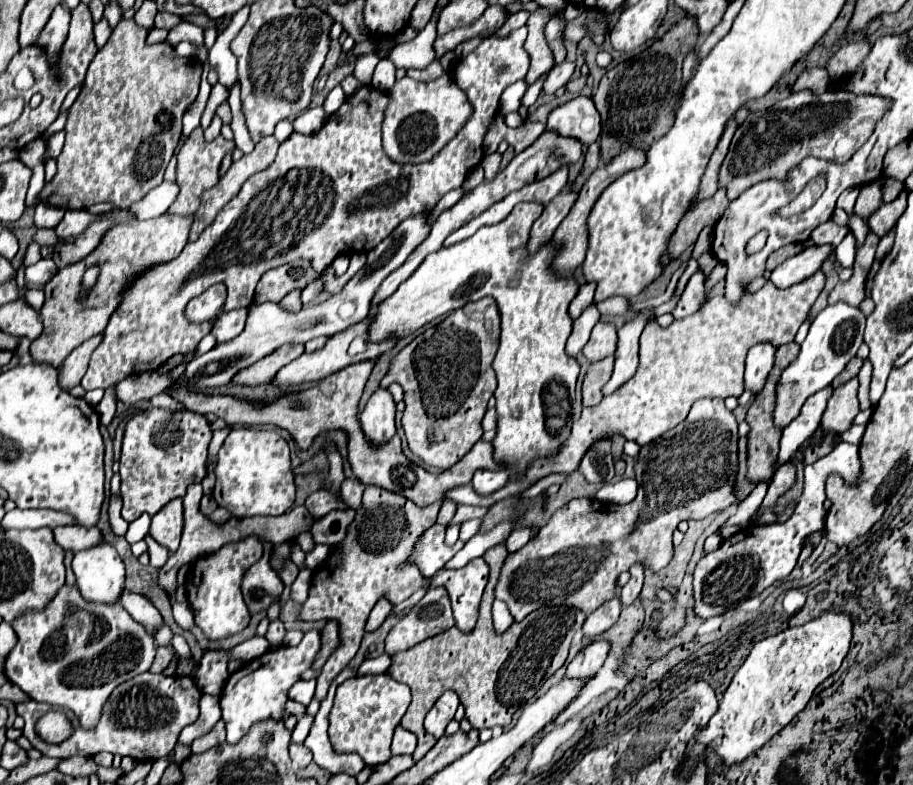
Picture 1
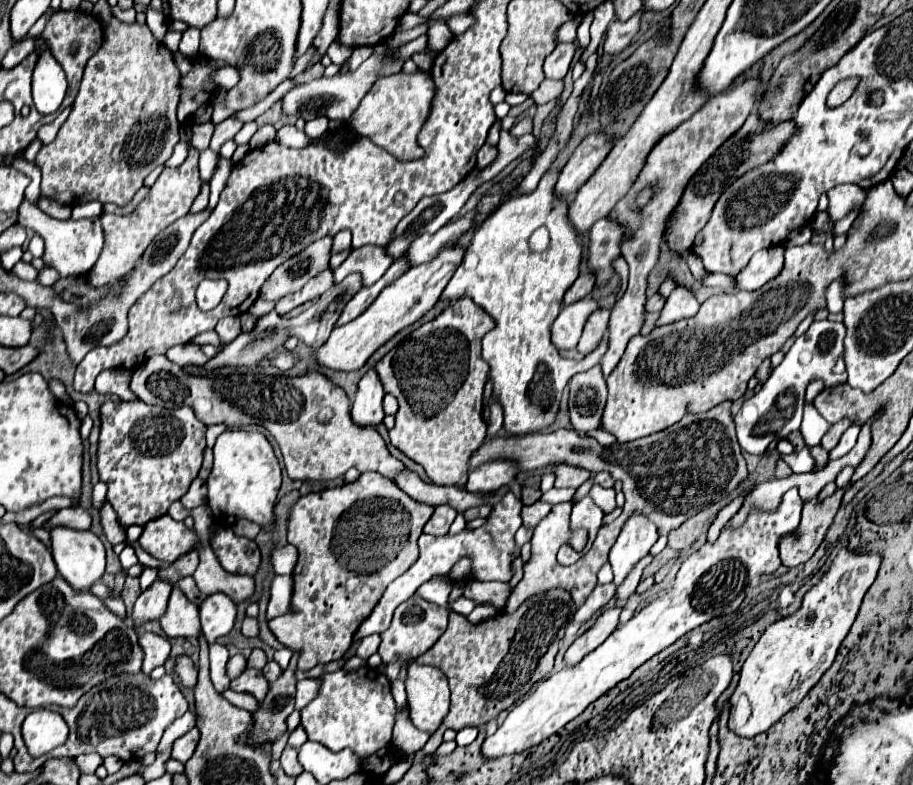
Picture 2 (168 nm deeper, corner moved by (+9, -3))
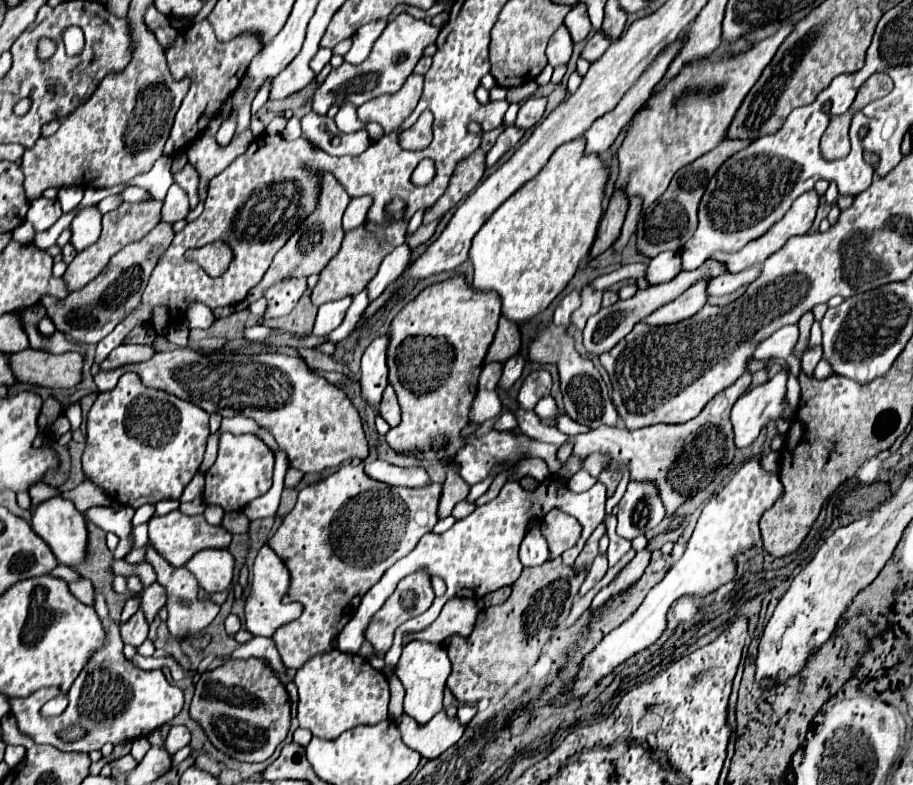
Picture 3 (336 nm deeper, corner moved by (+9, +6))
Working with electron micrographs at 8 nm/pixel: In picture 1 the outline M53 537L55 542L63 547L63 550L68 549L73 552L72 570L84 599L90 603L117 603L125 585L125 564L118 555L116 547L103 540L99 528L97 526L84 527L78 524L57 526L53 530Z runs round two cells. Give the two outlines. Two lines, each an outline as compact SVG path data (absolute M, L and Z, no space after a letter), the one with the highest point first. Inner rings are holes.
M57 526L53 530L53 537L63 550L70 550L75 554L77 551L94 547L103 541L101 531L97 526L84 527L75 526Z
M107 541L77 551L72 570L84 599L90 603L115 604L125 585L125 564L116 547Z

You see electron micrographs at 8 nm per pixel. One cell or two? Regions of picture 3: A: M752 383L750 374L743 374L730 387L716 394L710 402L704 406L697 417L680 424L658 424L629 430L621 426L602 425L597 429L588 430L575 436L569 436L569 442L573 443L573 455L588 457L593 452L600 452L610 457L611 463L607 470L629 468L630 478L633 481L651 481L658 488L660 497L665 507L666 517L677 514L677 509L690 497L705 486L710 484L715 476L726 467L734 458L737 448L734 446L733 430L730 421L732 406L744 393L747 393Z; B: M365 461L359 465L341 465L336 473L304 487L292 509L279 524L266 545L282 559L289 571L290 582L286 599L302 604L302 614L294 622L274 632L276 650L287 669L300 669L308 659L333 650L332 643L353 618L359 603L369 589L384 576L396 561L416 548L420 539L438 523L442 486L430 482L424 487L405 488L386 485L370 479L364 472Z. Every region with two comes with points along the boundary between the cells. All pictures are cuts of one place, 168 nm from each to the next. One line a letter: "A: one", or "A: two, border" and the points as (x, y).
A: one
B: one

